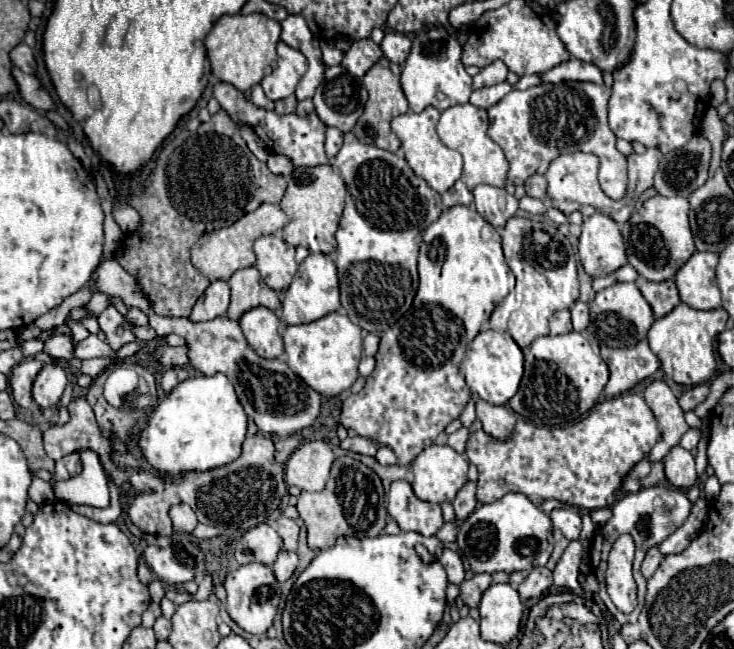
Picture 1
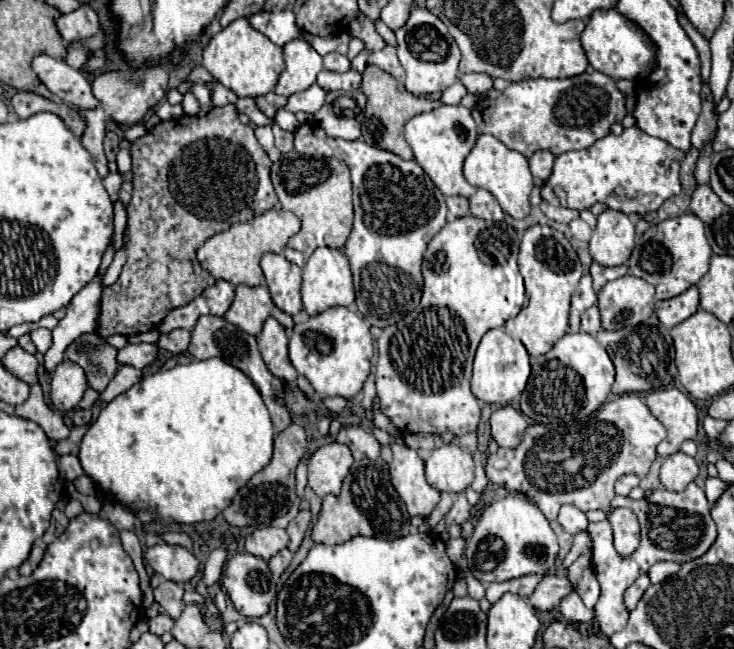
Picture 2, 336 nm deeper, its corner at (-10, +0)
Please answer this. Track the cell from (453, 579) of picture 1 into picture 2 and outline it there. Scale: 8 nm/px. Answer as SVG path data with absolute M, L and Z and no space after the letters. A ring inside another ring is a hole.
M456 538L456 540L448 540L446 542L446 554L448 554L448 558L454 564L458 564L460 558L464 556L464 546L466 546L466 540L464 538Z

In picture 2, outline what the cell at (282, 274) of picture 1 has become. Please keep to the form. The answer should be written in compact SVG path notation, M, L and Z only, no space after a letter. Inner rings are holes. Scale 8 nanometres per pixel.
M272 252L262 256L260 266L266 276L266 284L274 304L286 314L292 316L298 314L302 310L302 300L300 300L302 268L288 262L284 254L272 254Z

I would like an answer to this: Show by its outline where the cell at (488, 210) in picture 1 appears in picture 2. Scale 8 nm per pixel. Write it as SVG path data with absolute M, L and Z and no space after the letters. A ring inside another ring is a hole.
M478 188L478 192L470 198L470 212L476 216L476 218L484 218L484 220L504 220L506 214L504 210L500 208L500 204L496 202L496 198L488 192L488 190L482 190Z

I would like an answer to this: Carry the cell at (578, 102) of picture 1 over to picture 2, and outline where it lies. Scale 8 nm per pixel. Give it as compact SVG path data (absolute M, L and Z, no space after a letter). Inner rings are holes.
M592 68L574 78L534 78L516 82L508 86L500 98L482 100L472 110L480 134L496 136L526 158L538 150L548 150L558 156L568 150L592 146L598 138L608 136L610 126L622 122L626 114L624 94L616 88L616 82Z

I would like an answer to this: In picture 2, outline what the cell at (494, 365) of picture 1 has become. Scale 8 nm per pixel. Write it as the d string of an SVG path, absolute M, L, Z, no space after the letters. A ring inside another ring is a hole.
M502 328L486 332L474 358L474 374L470 382L474 396L488 404L506 406L510 400L518 398L524 392L528 376L530 376L530 362L524 344L506 334Z

